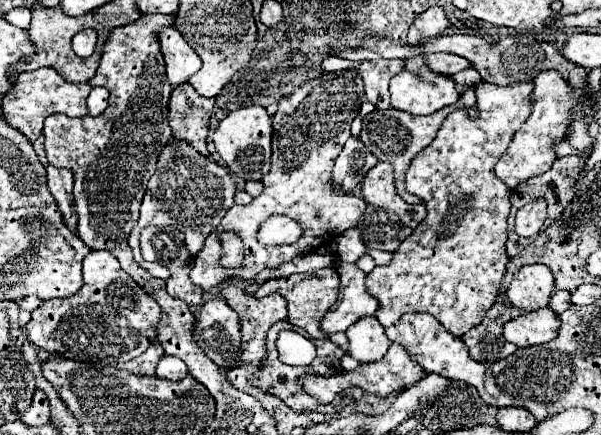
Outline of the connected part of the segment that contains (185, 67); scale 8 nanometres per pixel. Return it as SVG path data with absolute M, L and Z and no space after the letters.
M175 27L163 29L163 33L159 35L159 43L167 65L167 81L173 89L181 83L187 83L201 69L199 55L187 45L187 41Z

